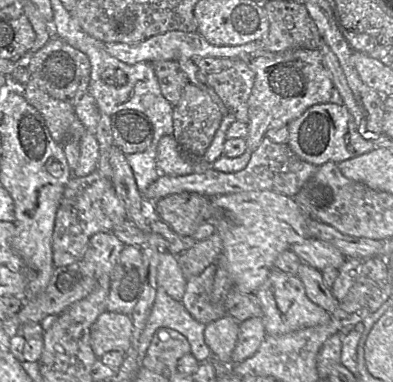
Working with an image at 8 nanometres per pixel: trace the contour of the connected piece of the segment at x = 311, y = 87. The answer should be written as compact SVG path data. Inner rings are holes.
M298 48L272 53L273 55L249 55L236 59L255 72L254 86L246 103L249 115L246 151L254 151L268 130L287 126L314 105L329 103L334 89L320 49Z

